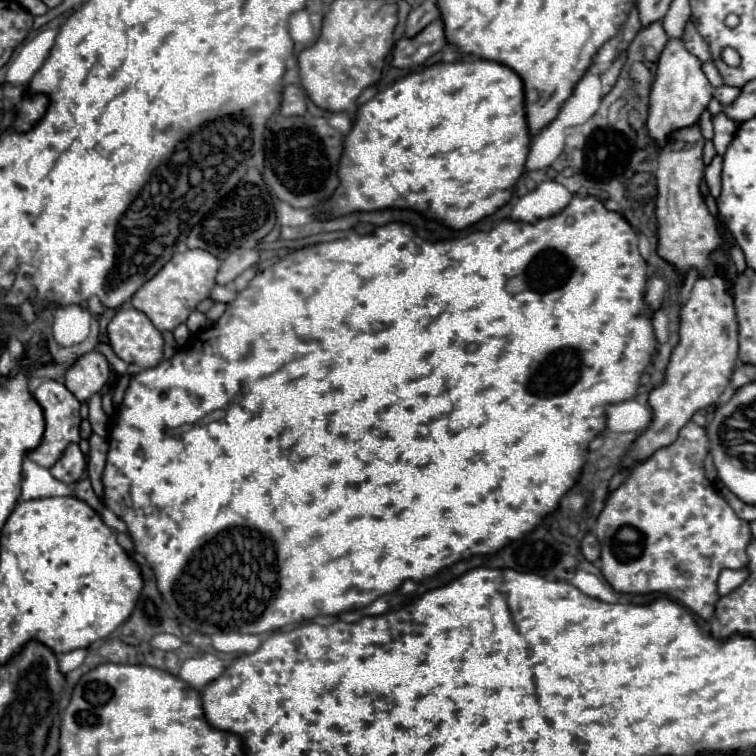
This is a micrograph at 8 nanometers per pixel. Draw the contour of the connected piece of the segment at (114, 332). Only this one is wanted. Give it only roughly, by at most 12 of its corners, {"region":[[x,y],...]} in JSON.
{"region":[[137,309],[107,325],[117,357],[139,367],[163,359],[163,337]]}

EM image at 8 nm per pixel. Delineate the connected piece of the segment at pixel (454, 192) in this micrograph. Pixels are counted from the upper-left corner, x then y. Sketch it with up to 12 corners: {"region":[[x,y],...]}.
{"region":[[461,59],[359,107],[315,217],[503,207],[519,75]]}

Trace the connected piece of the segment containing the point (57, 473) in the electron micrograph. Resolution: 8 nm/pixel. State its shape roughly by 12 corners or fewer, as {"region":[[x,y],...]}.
{"region":[[71,443],[51,475],[67,485],[79,481],[85,457]]}

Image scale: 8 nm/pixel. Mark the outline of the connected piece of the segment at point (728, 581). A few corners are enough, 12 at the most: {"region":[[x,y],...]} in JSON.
{"region":[[724,569],[718,579],[721,596],[737,589],[749,571]]}

